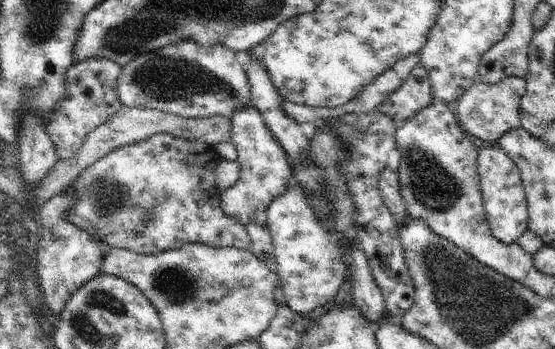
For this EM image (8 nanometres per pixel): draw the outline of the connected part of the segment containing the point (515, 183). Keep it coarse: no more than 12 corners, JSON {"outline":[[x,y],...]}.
{"outline":[[496,144],[478,151],[493,236],[515,243],[528,228],[520,170]]}

